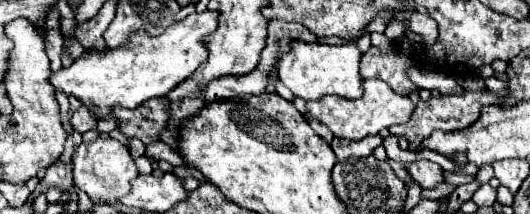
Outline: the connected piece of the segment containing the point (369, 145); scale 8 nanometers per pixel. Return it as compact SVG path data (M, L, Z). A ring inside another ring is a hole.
M380 135L374 137L366 137L362 141L348 141L348 139L334 139L332 141L332 149L338 157L338 161L348 159L348 157L364 157L370 155L372 149L376 149L382 143Z

